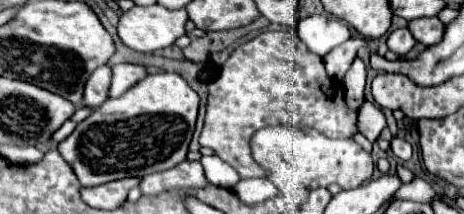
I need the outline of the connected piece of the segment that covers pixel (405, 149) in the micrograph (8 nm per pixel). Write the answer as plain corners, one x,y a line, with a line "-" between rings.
393,138
391,140
391,150
393,150
393,154
397,156
397,158
401,158
401,160
409,160
411,158
411,144
405,140
405,138

